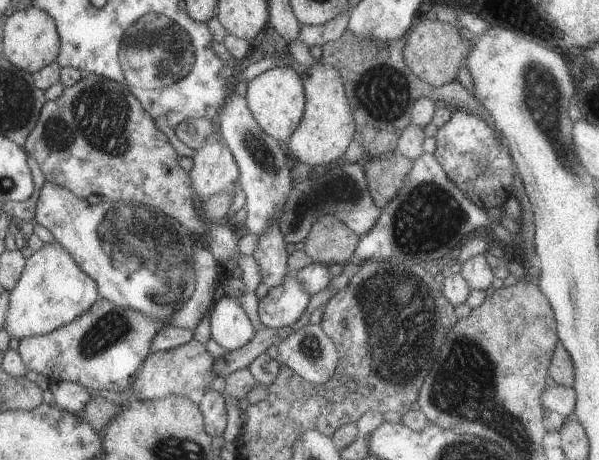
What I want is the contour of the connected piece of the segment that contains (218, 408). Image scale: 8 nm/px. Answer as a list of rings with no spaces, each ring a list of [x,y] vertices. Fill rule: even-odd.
[[[208,391],[196,400],[203,417],[205,432],[211,438],[221,436],[226,427],[226,408],[223,395],[215,391]]]

